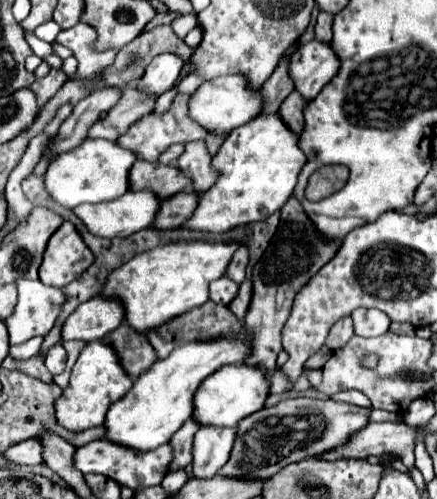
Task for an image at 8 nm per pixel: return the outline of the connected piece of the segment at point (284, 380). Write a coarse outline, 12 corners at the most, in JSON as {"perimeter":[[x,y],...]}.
{"perimeter":[[278,369],[270,393],[292,389],[292,381]]}

